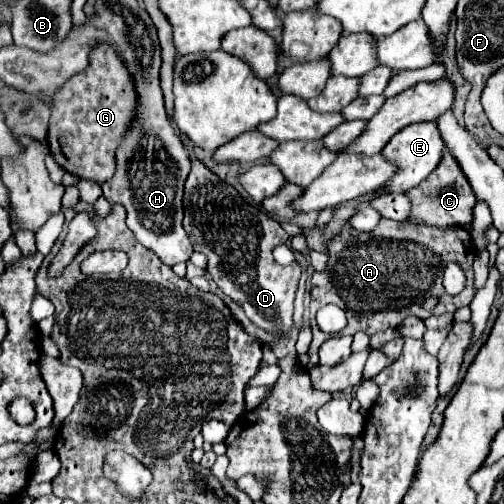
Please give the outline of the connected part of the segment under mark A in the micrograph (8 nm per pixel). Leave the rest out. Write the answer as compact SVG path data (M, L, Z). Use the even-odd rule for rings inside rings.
M381 219L375 231L371 233L355 233L347 227L339 237L329 243L329 265L323 273L313 273L311 277L311 327L313 341L309 345L309 367L317 365L317 351L325 341L325 333L315 323L315 313L333 303L347 313L345 335L355 335L355 331L365 331L373 335L387 327L395 329L405 317L407 309L415 311L419 319L427 319L431 315L453 313L455 309L469 305L475 289L473 289L473 259L475 251L469 243L469 233L465 229L441 231L425 225L409 225L407 221L397 223L389 219ZM455 261L467 275L467 285L459 295L449 295L441 285L441 273L445 263ZM437 295L441 301L433 311L425 311L421 303Z

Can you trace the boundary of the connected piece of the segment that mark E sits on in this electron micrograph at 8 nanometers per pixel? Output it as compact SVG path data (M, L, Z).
M423 121L423 123L413 123L413 125L407 125L405 129L401 129L399 133L395 133L389 143L385 145L385 149L381 151L385 155L385 159L393 161L397 167L399 167L399 173L387 181L383 185L381 191L377 191L375 195L379 193L385 193L385 191L395 191L395 193L405 193L407 189L419 185L441 161L441 155L443 155L443 149L445 149L445 143L441 141L441 133L437 133L437 125L435 121Z

